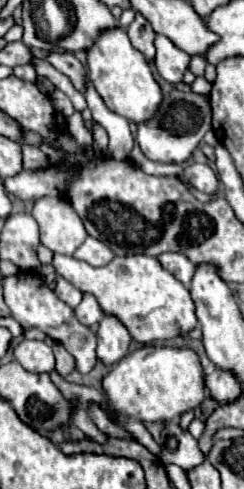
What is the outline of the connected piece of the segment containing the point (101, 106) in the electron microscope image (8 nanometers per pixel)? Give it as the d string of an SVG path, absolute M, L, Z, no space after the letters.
M88 76L84 80L84 84L86 84L84 98L88 102L88 108L92 110L92 118L100 126L104 126L108 136L110 136L108 156L114 158L114 160L128 160L130 152L132 152L132 146L134 146L134 134L130 130L130 122L106 108L106 104L98 96L98 92L94 90L94 84L90 82Z

